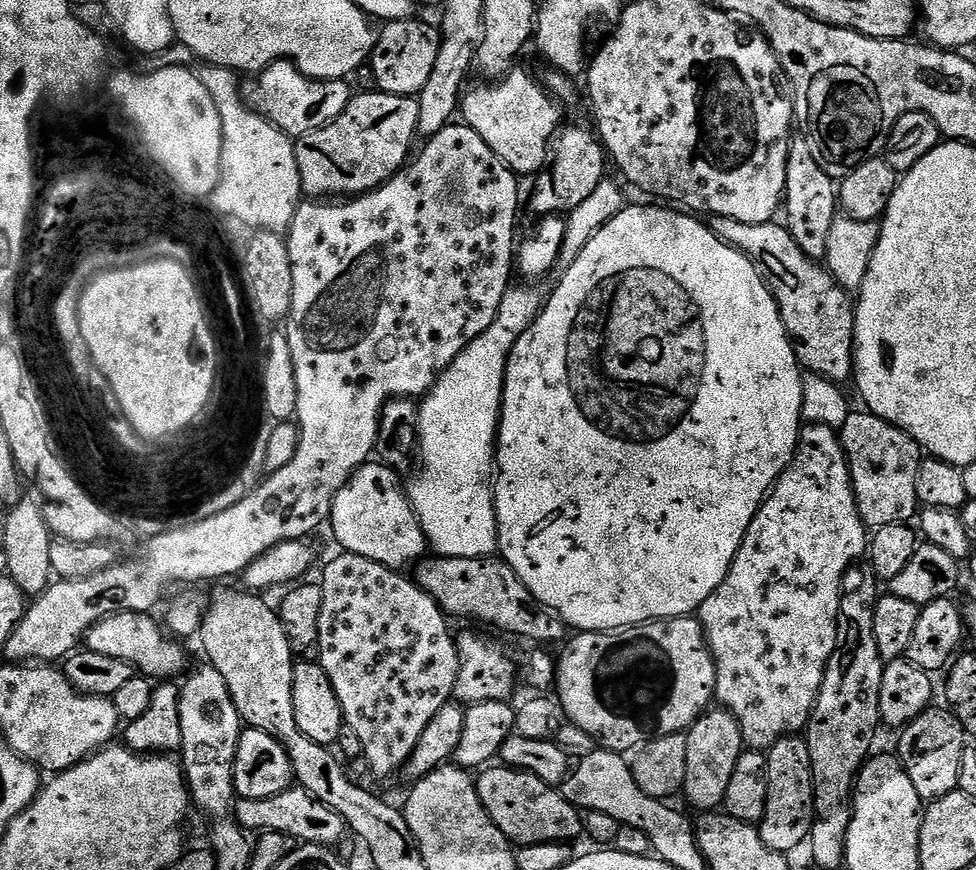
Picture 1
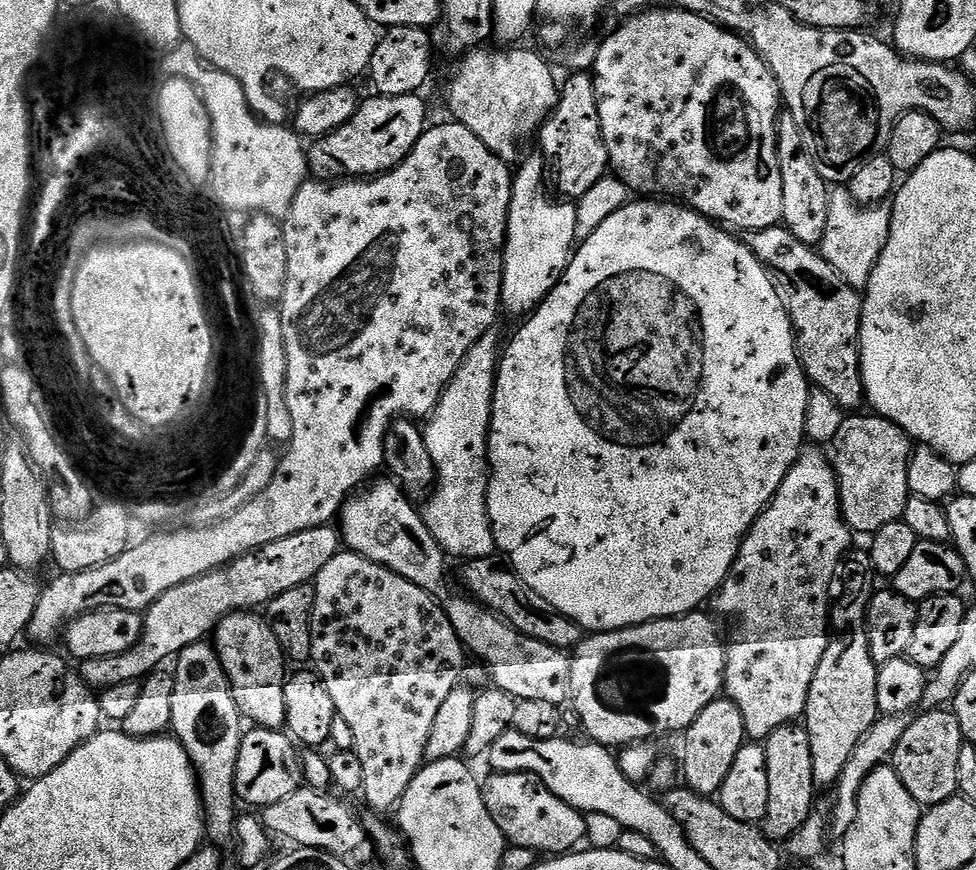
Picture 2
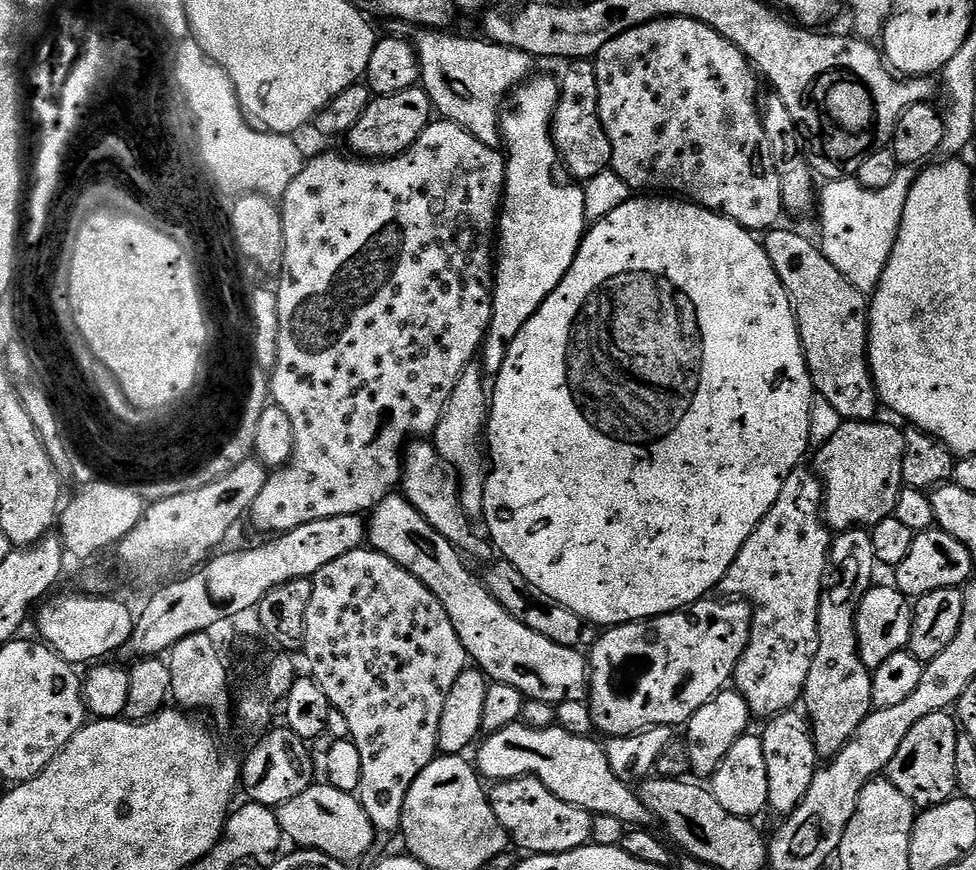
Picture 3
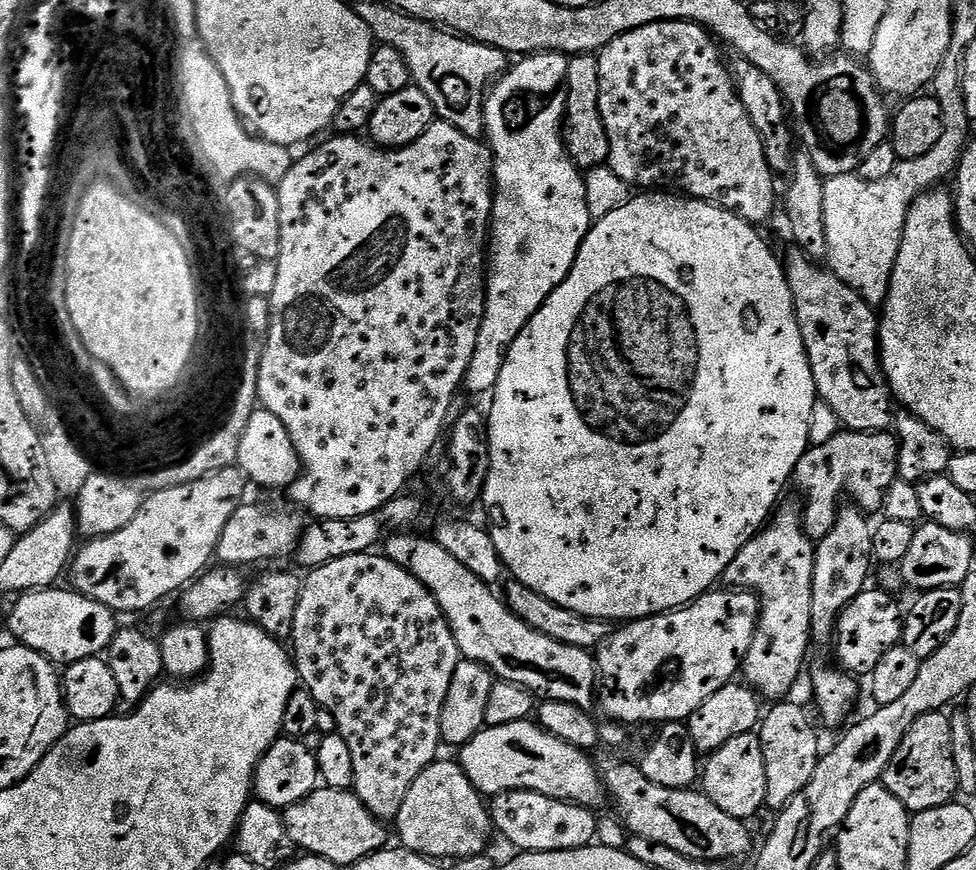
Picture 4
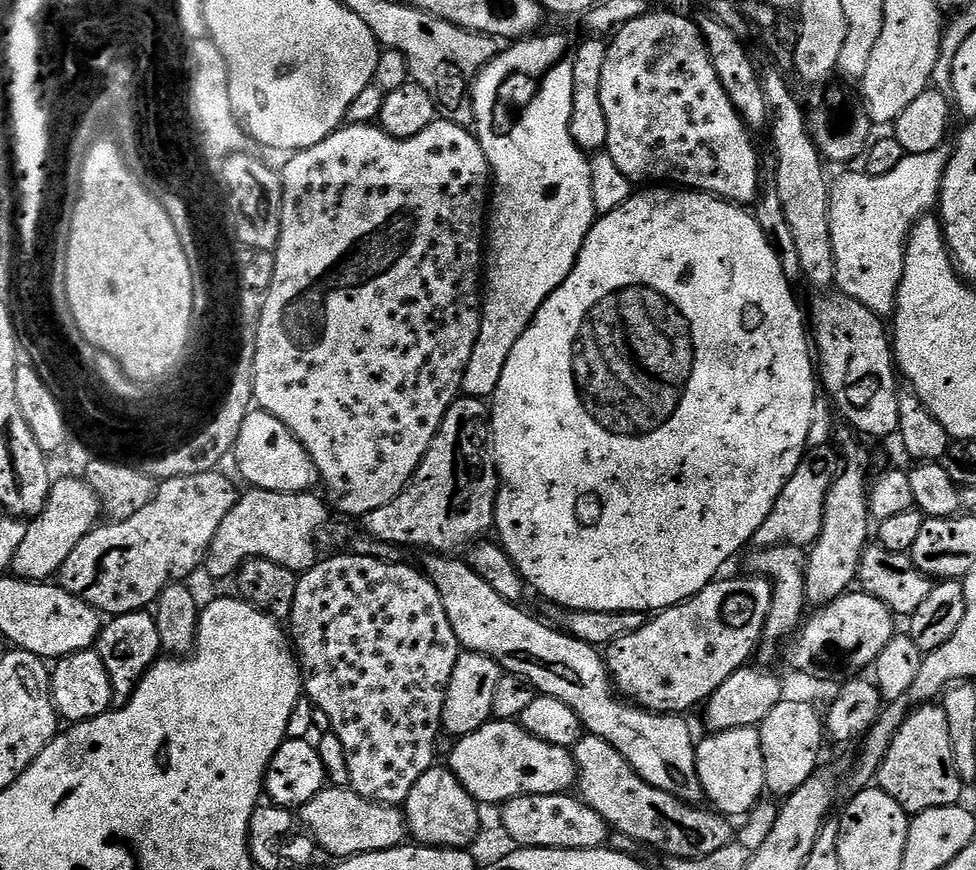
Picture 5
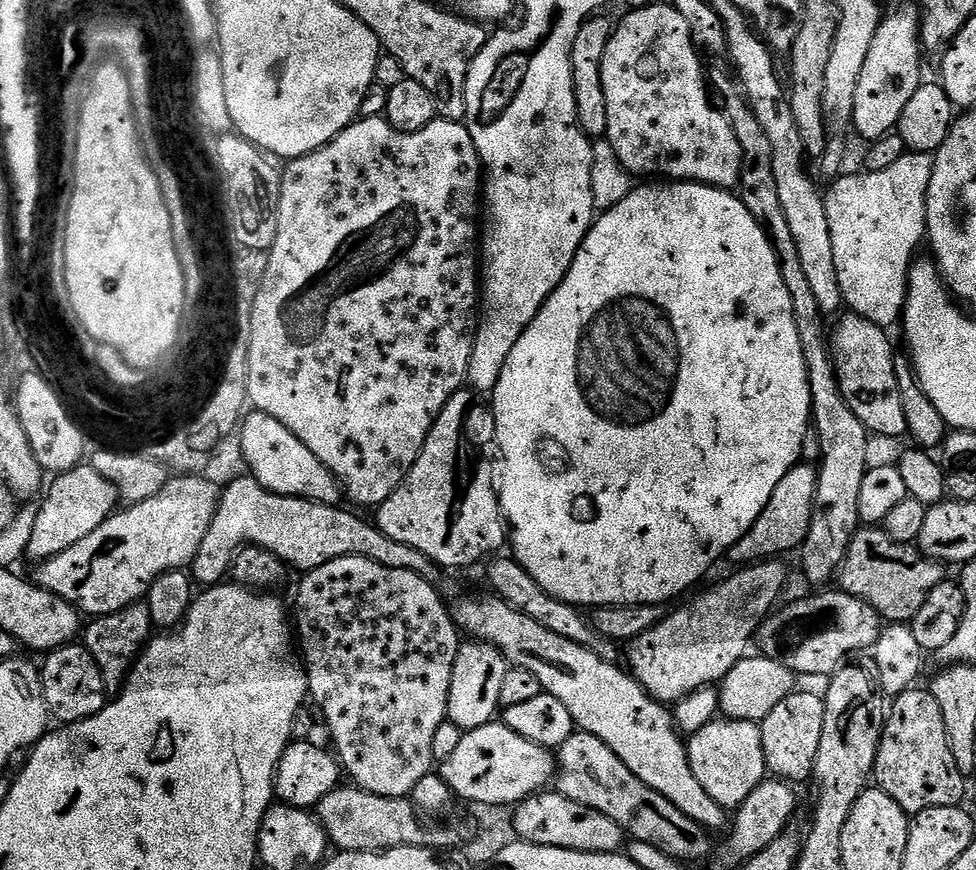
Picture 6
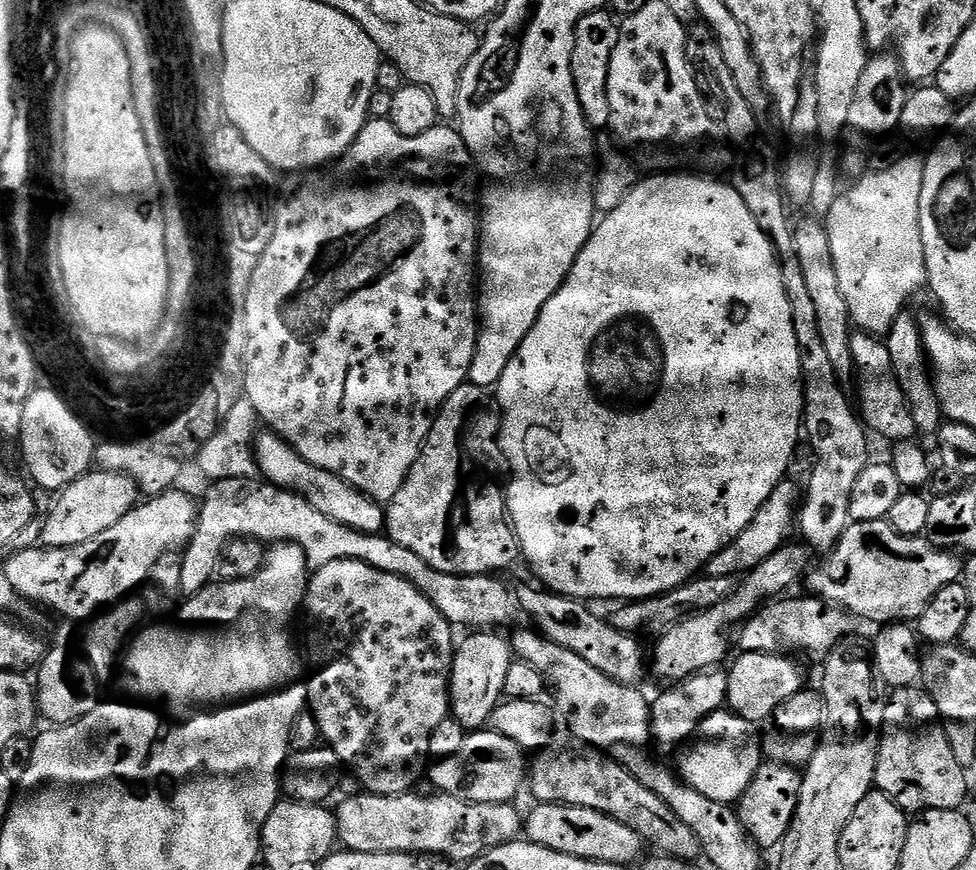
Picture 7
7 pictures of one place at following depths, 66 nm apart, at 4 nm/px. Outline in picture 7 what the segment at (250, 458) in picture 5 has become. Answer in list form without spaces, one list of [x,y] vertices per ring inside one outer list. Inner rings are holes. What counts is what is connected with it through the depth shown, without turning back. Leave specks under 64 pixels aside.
[[[261,431],[255,438],[254,451],[259,475],[268,483],[304,496],[306,502],[310,502],[310,506],[314,506],[314,510],[326,514],[326,518],[334,518],[334,522],[342,522],[344,526],[350,526],[359,532],[383,533],[385,531],[385,505],[379,504],[352,484],[347,484],[330,470],[322,470],[318,466],[314,466],[301,452],[291,448],[288,441],[277,436],[275,432]]]

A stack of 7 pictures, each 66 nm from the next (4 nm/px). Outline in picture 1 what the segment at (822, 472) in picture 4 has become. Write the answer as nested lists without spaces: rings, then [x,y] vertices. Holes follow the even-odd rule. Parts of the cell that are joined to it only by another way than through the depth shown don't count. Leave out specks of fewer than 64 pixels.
[[[852,410],[838,431],[840,445],[848,455],[852,489],[865,528],[875,530],[915,521],[921,507],[918,498],[918,474],[922,463],[920,445],[898,426],[867,410],[859,411]]]

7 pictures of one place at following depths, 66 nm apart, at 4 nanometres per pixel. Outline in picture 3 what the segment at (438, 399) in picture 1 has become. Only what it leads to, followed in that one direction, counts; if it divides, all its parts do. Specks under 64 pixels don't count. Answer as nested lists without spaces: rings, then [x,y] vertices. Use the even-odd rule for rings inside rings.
[[[469,366],[467,368],[434,433],[434,443],[440,452],[440,457],[444,459],[445,464],[451,466],[458,473],[460,505],[472,518],[475,516],[480,518],[484,514],[486,460],[482,455],[482,437],[486,432],[486,421],[490,411],[490,396],[486,391],[486,384],[484,388],[484,380],[486,381],[485,373],[479,367]],[[480,452],[482,457],[480,457]]]

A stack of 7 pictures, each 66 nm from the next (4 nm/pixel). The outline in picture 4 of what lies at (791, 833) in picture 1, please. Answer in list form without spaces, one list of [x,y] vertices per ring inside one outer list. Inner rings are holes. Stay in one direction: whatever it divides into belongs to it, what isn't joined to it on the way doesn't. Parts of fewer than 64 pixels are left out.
[[[776,702],[763,713],[758,725],[758,735],[762,742],[762,758],[766,758],[766,798],[767,807],[779,810],[786,807],[814,778],[814,770],[822,755],[820,740],[812,729],[812,720],[796,704]]]

